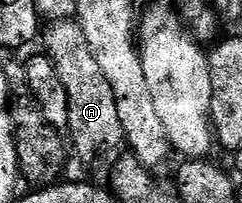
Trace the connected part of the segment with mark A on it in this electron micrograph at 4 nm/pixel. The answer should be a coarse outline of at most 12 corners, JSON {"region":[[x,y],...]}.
{"region":[[55,20],[41,42],[69,96],[73,150],[124,145],[117,100],[85,32]]}

